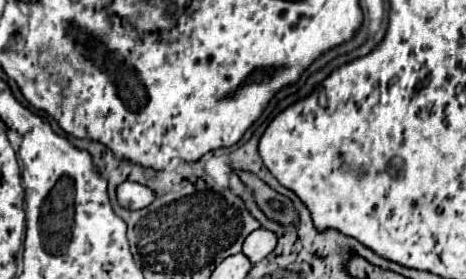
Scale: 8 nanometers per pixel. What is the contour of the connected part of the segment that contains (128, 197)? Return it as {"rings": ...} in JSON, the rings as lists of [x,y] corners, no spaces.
{"rings":[[[125,181],[117,187],[117,199],[125,209],[143,209],[153,203],[155,191],[133,181]]]}

